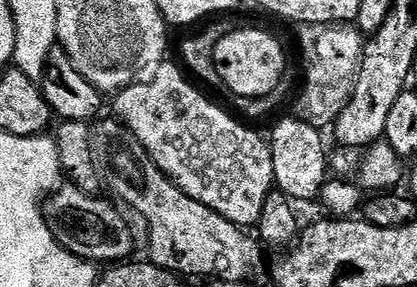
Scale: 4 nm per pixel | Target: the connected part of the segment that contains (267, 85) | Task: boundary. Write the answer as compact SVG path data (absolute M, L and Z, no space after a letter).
M256 27L233 29L214 49L214 69L217 80L225 83L240 99L269 98L284 75L284 47L268 31Z

